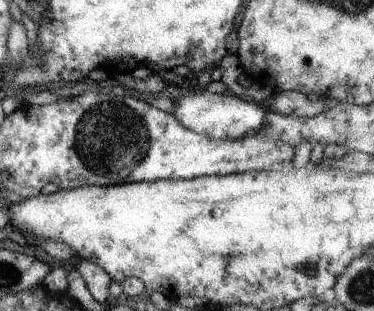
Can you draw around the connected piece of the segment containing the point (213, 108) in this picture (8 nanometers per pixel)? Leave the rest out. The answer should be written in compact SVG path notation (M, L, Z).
M203 89L182 94L175 99L171 95L171 100L174 101L173 115L187 128L198 134L206 135L207 137L216 140L238 140L244 137L255 136L259 130L264 128L266 124L267 109L255 103L244 101L240 96L236 96L231 92L225 94L210 93Z

